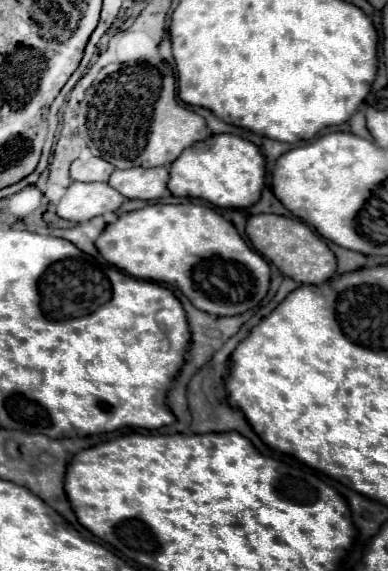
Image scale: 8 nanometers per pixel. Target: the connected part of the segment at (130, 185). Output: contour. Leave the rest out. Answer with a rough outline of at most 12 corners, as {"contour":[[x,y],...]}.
{"contour":[[167,168],[115,170],[109,186],[125,198],[155,200],[167,190]]}

